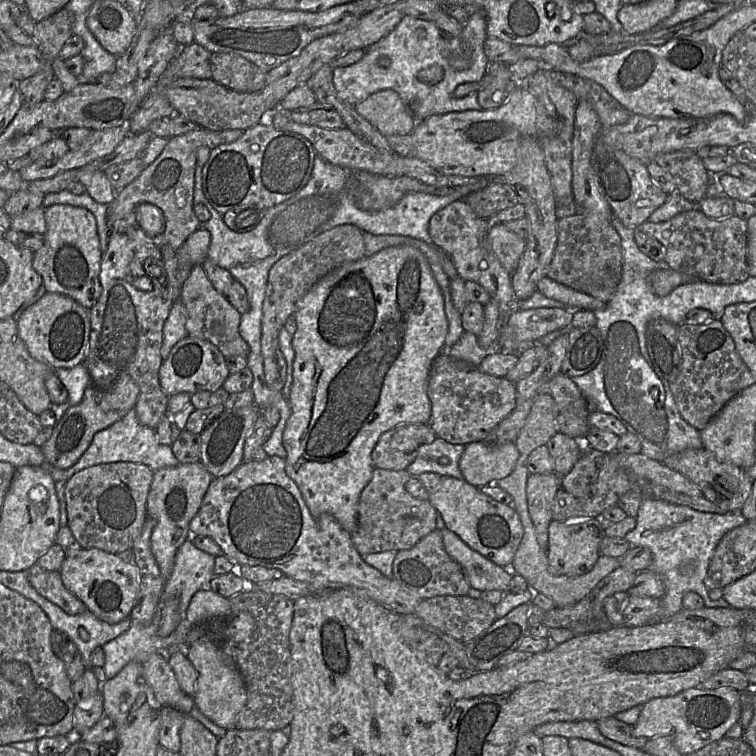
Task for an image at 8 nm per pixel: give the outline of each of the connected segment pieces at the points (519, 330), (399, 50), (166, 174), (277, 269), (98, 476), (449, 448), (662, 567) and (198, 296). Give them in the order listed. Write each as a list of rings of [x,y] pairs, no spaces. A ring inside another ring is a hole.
[[[518,306],[507,319],[510,327],[521,342],[538,342],[546,334],[571,327],[573,314],[560,308],[529,308]]]
[[[475,13],[469,17],[460,38],[440,31],[435,22],[406,15],[386,37],[367,48],[358,62],[333,68],[333,85],[339,98],[353,107],[375,92],[384,89],[394,90],[408,105],[417,123],[436,114],[481,110],[477,91],[472,91],[462,98],[454,97],[454,91],[461,84],[481,81],[487,73],[490,62],[484,53],[484,43],[488,37],[486,30],[487,23],[483,13]],[[458,52],[464,53],[469,58],[470,64],[467,69],[456,70],[450,65],[450,55]],[[380,57],[389,59],[388,67],[378,65]],[[432,65],[442,67],[444,75],[441,81],[430,85],[417,79],[421,69]]]
[[[198,128],[185,134],[169,138],[167,145],[157,159],[151,163],[130,184],[116,191],[113,202],[109,205],[109,232],[112,230],[126,230],[138,226],[136,208],[142,203],[150,203],[159,207],[165,217],[165,228],[162,234],[145,240],[156,246],[168,245],[178,251],[189,236],[202,227],[194,213],[194,185],[197,163],[197,150],[207,145],[211,130]]]
[[[353,225],[336,226],[316,236],[299,249],[279,259],[270,269],[262,305],[261,353],[267,385],[282,392],[286,380],[287,365],[279,345],[279,333],[287,318],[292,315],[300,300],[322,277],[335,268],[365,256],[363,231]]]
[[[120,461],[90,466],[66,481],[68,527],[82,548],[98,548],[113,554],[133,548],[147,517],[146,502],[153,476],[154,471],[143,463]]]
[[[436,437],[431,444],[419,447],[417,457],[406,471],[416,477],[425,472],[433,472],[442,477],[463,479],[459,461],[464,450],[463,444],[451,444]]]
[[[647,497],[642,501],[635,518],[637,520],[635,528],[626,534],[624,539],[632,547],[642,546],[652,552],[649,569],[659,575],[665,587],[665,593],[659,599],[663,610],[663,621],[682,609],[682,600],[688,591],[699,594],[704,600],[704,607],[730,607],[723,597],[718,600],[710,599],[704,579],[719,541],[727,532],[746,523],[747,520],[741,513],[703,512]]]
[[[201,264],[194,265],[183,281],[180,300],[187,313],[188,336],[211,342],[226,358],[230,356],[247,358],[250,347],[239,332],[242,314],[214,287]]]

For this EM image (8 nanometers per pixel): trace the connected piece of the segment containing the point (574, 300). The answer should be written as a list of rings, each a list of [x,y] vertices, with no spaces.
[[[548,276],[543,277],[538,282],[537,291],[548,298],[557,300],[568,306],[578,307],[581,310],[595,311],[604,308],[607,304],[607,302],[589,294],[560,284]]]

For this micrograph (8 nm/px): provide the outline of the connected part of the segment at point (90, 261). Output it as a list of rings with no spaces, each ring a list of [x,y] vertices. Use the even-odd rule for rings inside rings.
[[[55,204],[44,211],[47,226],[45,242],[34,252],[33,268],[41,275],[47,292],[69,296],[91,309],[102,292],[99,274],[103,252],[100,248],[96,218],[88,209],[68,204]]]

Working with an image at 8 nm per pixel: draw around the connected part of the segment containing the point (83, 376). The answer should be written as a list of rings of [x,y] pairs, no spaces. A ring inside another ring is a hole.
[[[85,363],[71,368],[53,369],[53,371],[68,391],[67,401],[54,404],[51,408],[58,421],[69,407],[80,403],[86,388],[94,385],[94,383]]]

